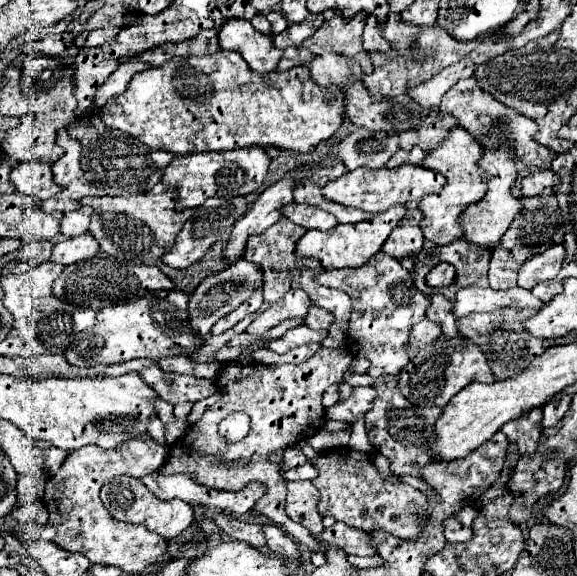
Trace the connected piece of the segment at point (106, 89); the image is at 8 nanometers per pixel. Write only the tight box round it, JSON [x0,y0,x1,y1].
[95,62,149,114]

